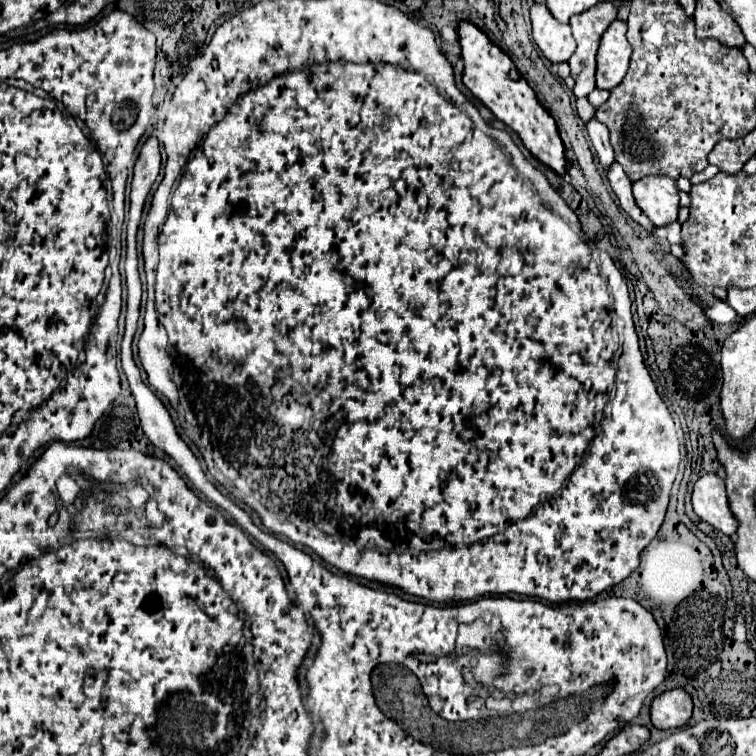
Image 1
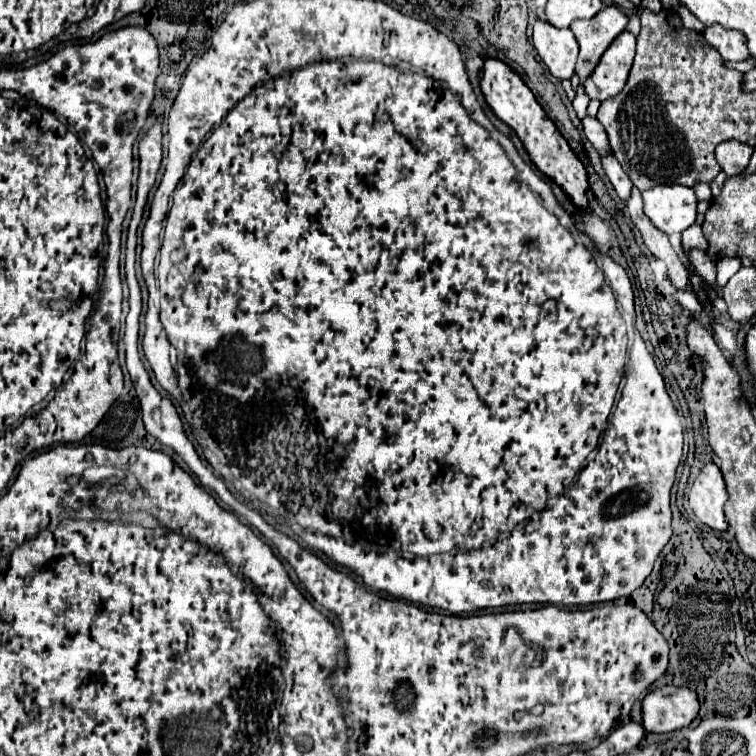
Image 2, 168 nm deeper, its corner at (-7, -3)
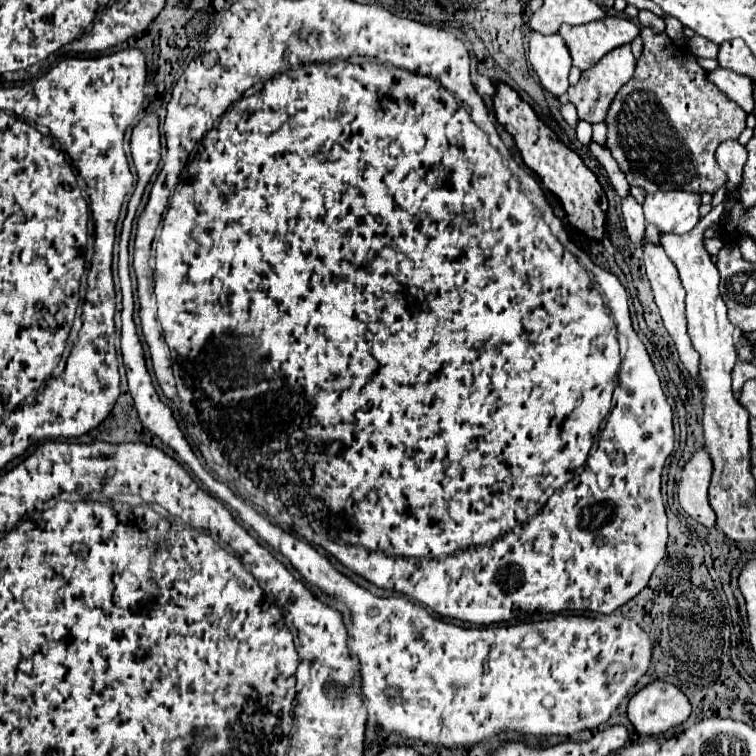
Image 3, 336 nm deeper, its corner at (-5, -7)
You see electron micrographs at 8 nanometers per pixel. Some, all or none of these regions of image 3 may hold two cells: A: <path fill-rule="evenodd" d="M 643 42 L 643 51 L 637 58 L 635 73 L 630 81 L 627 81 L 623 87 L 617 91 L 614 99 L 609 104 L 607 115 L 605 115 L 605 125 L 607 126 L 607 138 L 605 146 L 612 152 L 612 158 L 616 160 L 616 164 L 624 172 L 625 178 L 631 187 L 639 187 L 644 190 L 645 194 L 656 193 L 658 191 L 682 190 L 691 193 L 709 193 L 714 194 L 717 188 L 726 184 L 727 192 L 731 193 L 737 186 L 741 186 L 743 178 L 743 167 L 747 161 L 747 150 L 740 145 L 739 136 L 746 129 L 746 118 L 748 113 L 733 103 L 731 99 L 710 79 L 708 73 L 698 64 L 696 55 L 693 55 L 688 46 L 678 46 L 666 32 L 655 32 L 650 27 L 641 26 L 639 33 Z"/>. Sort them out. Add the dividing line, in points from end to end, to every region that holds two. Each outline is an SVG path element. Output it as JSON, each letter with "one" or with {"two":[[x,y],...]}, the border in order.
{"A":{"two":[[738,140],[726,139],[714,152],[717,165],[726,176],[726,183]]}}

